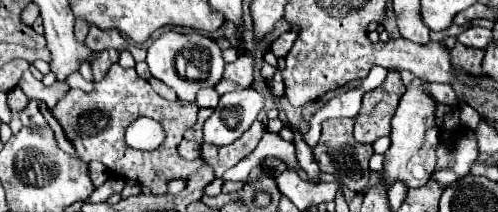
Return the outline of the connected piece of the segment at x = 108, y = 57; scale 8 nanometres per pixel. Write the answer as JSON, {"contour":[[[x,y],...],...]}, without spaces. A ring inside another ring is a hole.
{"contour":[[[117,49],[95,51],[95,57],[91,59],[91,69],[93,69],[93,77],[95,77],[95,81],[101,81],[103,75],[107,73],[107,69],[111,67],[111,63],[115,63],[117,59],[119,59]]]}

